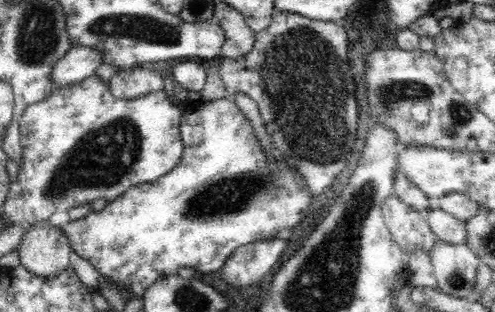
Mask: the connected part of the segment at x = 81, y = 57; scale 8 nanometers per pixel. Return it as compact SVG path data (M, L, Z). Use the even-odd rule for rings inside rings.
M71 47L64 58L55 66L54 88L64 84L76 83L95 75L97 68L103 64L103 51L93 47Z

